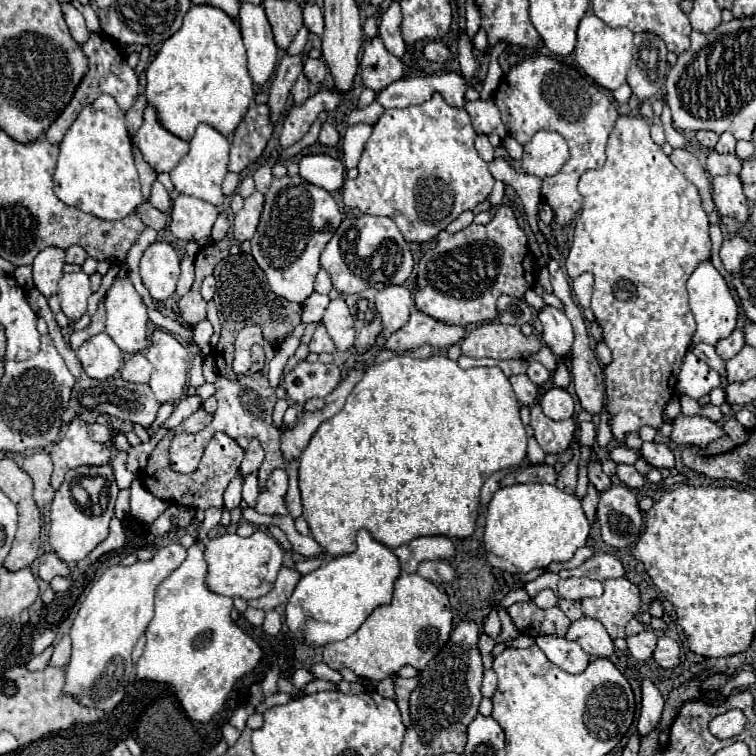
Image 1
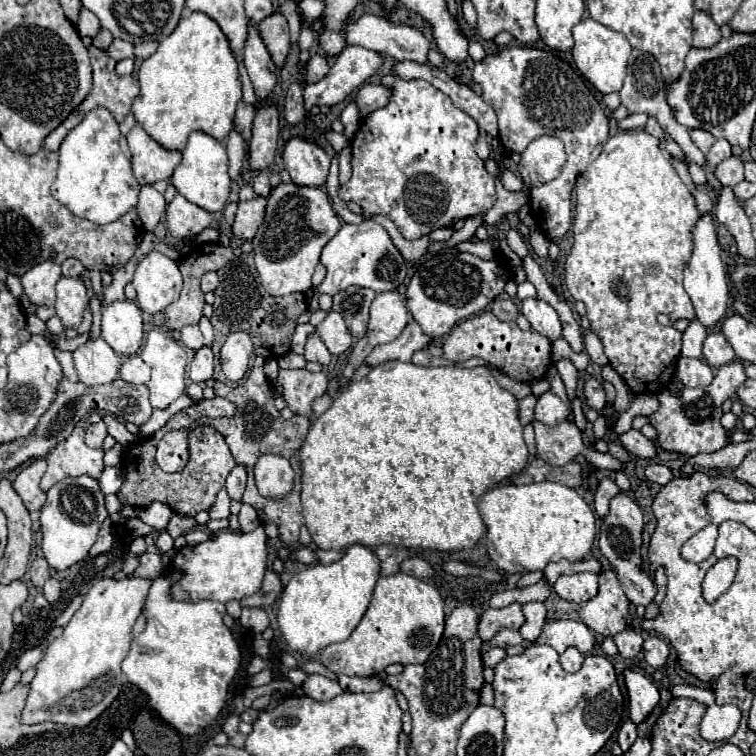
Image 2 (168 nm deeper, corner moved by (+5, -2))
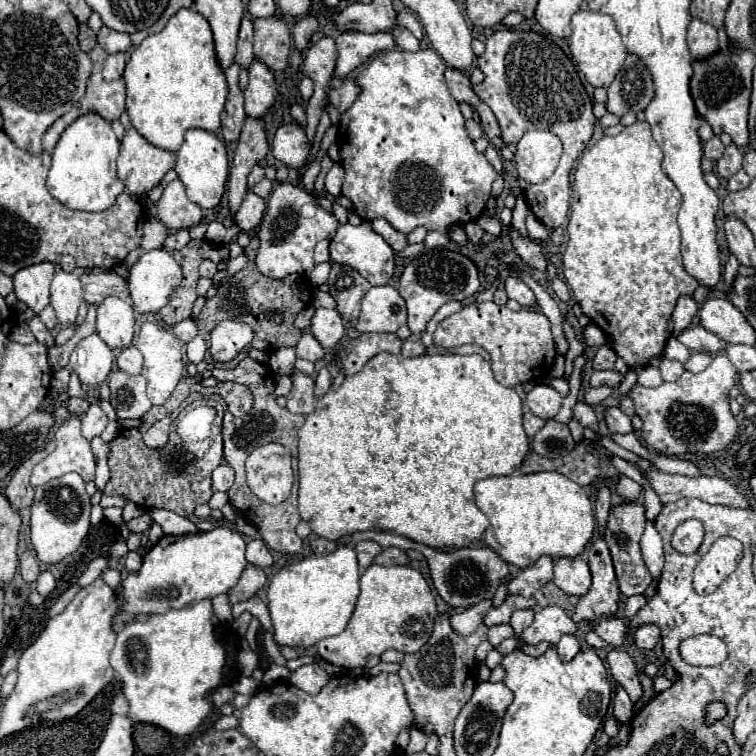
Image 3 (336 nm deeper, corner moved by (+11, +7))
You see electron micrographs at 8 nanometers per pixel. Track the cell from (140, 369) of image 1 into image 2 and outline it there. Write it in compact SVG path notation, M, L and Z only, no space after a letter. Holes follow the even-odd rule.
M139 348L134 355L119 355L121 365L119 365L119 373L115 379L123 379L131 385L147 387L147 381L151 381L151 365L145 365L145 361L141 359L141 351L143 349Z

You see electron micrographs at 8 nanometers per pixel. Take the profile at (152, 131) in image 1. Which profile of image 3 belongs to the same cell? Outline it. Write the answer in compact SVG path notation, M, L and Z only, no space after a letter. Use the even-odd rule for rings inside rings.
M135 128L127 130L127 134L121 142L119 158L117 158L117 176L133 196L143 196L145 192L159 186L163 182L163 176L173 166L175 166L175 152L167 152L167 150L161 150L161 148L149 144Z

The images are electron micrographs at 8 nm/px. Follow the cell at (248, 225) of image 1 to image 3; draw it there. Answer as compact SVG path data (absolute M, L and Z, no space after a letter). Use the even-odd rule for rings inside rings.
M247 192L239 212L233 216L235 218L235 224L243 230L243 232L249 232L253 228L259 226L259 222L263 220L263 212L265 212L267 204L261 196L253 194L253 192Z

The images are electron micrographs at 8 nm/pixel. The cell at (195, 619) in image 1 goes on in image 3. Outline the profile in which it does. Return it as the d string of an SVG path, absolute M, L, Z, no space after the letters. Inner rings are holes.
M201 600L191 608L136 619L117 632L111 666L121 676L133 722L159 726L173 736L187 736L211 712L209 692L219 686L225 664L225 650L213 634L212 618L211 600Z

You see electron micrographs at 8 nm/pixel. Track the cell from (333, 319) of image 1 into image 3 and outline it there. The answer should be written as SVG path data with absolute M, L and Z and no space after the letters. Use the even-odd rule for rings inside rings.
M317 308L313 318L311 318L311 326L309 326L309 332L313 336L317 336L317 342L323 346L323 348L333 348L345 328L343 328L343 320L339 316L337 310L329 310L329 308Z

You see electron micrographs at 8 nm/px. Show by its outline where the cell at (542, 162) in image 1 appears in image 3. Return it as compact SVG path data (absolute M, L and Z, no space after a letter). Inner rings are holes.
M531 130L517 142L517 172L529 184L547 180L555 172L559 158L561 140L549 130Z

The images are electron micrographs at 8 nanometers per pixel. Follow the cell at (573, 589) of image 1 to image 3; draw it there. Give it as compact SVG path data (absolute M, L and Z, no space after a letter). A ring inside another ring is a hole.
M559 558L555 562L553 582L573 596L585 596L591 586L591 572L583 558Z

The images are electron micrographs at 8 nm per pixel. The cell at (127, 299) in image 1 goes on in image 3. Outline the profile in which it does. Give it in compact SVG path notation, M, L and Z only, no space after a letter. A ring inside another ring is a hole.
M109 296L97 308L97 334L101 340L113 348L127 348L133 340L135 330L135 310L129 302Z

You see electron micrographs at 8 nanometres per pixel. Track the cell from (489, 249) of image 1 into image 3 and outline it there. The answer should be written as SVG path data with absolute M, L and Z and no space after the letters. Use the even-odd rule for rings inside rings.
M425 250L421 252L401 274L399 280L399 294L407 302L409 318L407 326L411 334L421 334L427 326L427 322L433 318L433 314L451 300L465 300L473 296L479 288L479 274L475 264L457 252L449 250Z

